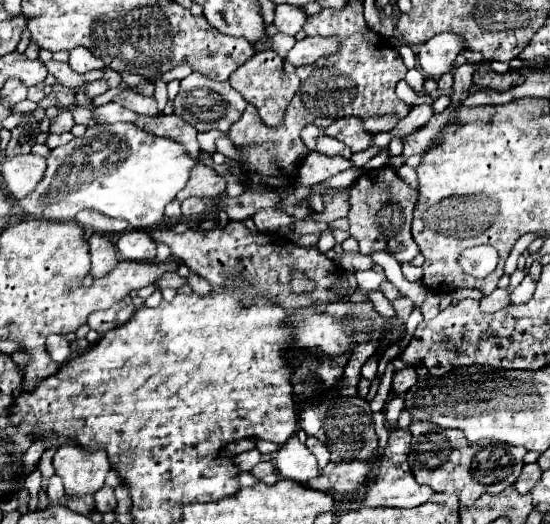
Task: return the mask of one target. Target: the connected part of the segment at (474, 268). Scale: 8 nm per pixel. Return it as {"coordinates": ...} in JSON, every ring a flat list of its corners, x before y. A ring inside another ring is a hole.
{"coordinates":[[475,246,459,256,461,268,475,278,485,278,487,274,491,274,497,266,497,260,497,250,491,246]]}

